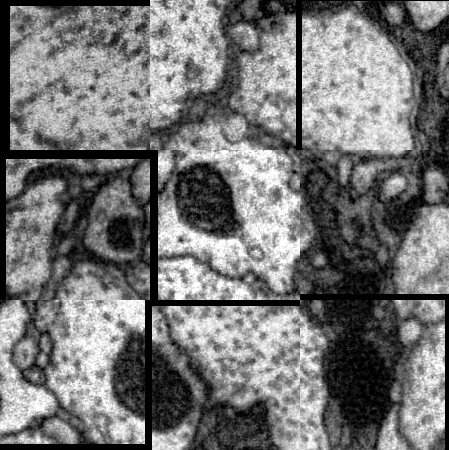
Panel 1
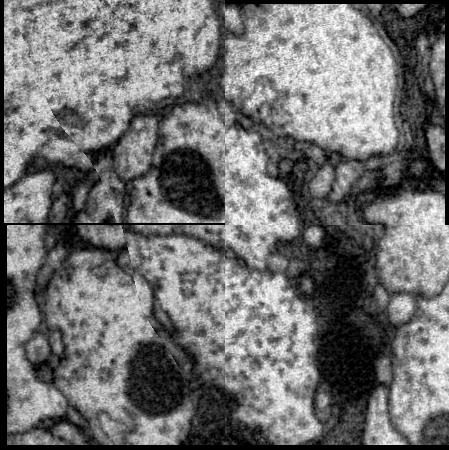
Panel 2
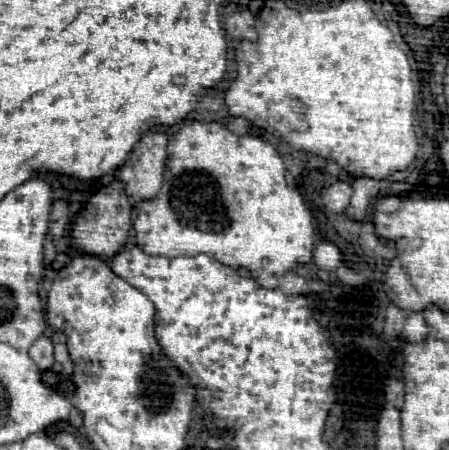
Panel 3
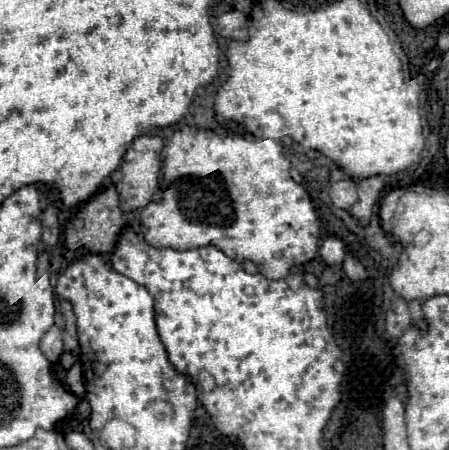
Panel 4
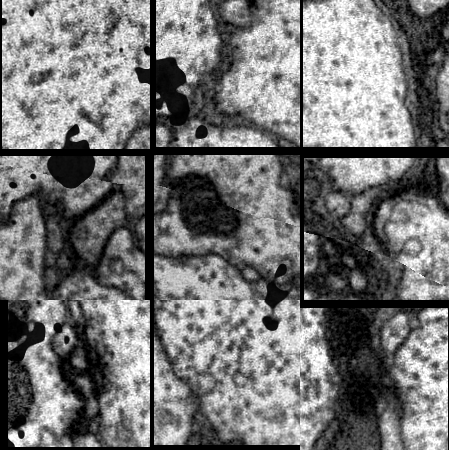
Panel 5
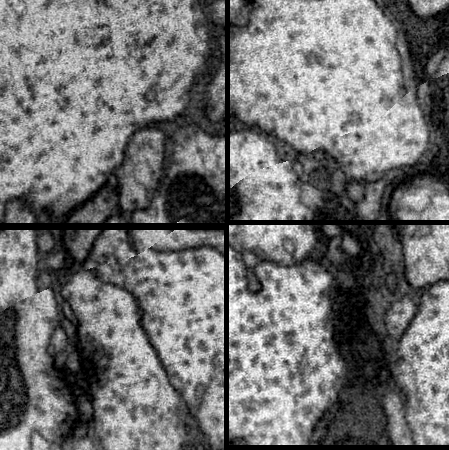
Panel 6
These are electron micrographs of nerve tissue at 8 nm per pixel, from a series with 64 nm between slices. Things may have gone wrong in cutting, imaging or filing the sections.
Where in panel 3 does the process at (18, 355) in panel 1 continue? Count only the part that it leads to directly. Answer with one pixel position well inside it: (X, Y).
(42, 352)

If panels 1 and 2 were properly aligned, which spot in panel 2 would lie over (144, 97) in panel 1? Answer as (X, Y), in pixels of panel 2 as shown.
(126, 72)

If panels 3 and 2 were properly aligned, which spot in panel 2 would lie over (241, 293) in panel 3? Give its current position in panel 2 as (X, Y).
(227, 271)

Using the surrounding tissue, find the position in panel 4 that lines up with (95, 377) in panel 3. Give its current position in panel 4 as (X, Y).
(101, 373)

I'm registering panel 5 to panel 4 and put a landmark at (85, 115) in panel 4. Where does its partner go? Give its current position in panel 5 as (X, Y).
(86, 107)

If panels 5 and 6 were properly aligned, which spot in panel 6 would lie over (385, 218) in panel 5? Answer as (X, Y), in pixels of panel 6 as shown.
(397, 203)

